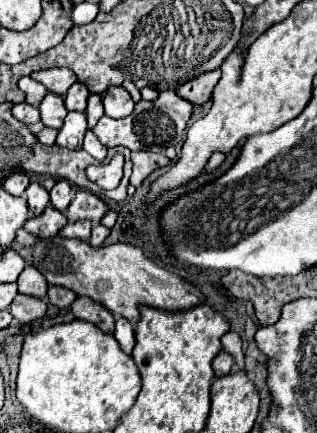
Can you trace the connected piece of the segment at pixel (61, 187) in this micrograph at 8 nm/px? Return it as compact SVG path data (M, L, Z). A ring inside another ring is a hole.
M60 179L60 181L52 187L52 191L50 191L50 203L52 203L56 209L64 211L64 209L70 205L70 201L72 201L72 185L70 185L68 181Z

